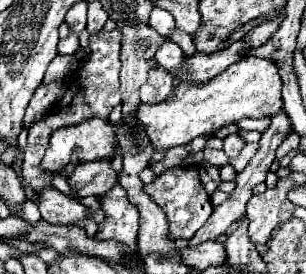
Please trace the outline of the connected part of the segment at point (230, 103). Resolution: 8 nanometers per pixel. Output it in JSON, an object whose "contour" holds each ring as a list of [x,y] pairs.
{"contour":[[[247,56],[229,66],[225,74],[219,74],[205,84],[181,82],[165,102],[141,104],[135,112],[135,120],[143,126],[153,150],[167,150],[177,144],[189,144],[197,136],[209,136],[217,128],[241,118],[273,116],[281,108],[281,78],[277,74],[277,66],[269,60]]]}

